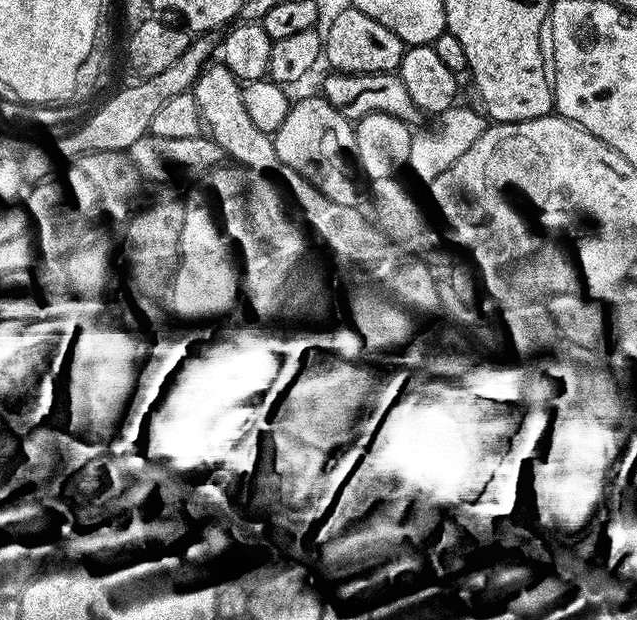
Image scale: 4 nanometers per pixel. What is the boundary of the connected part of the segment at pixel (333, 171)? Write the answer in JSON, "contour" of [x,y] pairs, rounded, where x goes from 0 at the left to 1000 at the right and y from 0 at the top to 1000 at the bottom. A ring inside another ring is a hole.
{"contour":[[[504,153],[495,156],[476,156],[458,168],[454,185],[447,185],[447,198],[429,216],[429,226],[435,237],[435,250],[466,282],[473,282],[498,308],[515,318],[523,329],[534,334],[556,332],[560,324],[557,311],[557,279],[560,285],[560,261],[557,258],[557,203],[545,194],[529,173],[523,173]]]}

